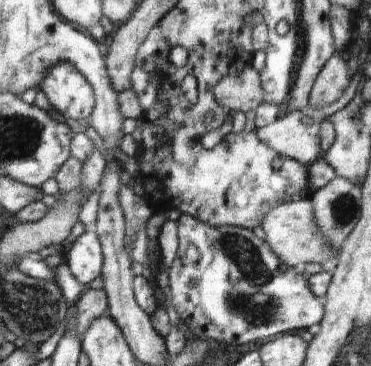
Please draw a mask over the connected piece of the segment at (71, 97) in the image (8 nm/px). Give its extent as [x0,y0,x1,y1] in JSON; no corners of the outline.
[39,62,93,120]

